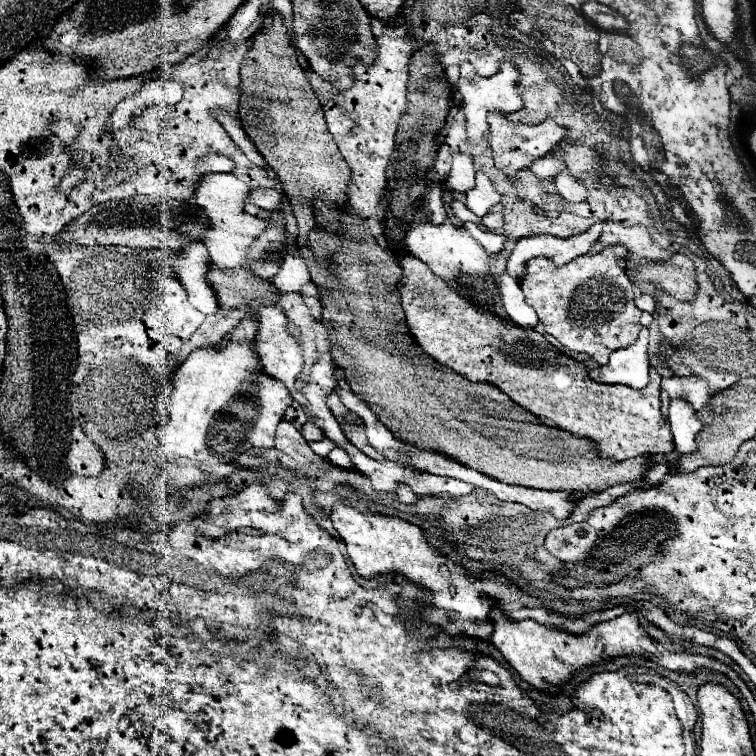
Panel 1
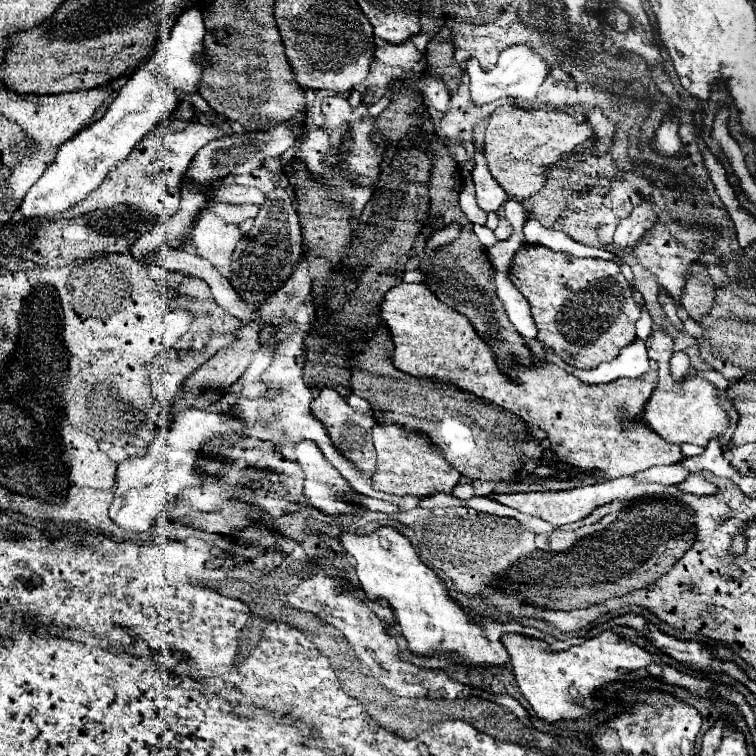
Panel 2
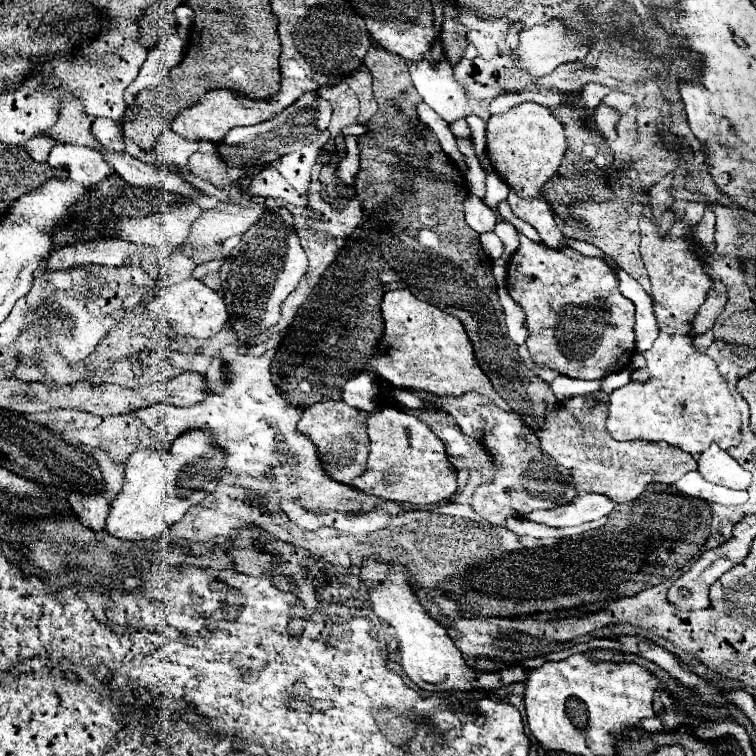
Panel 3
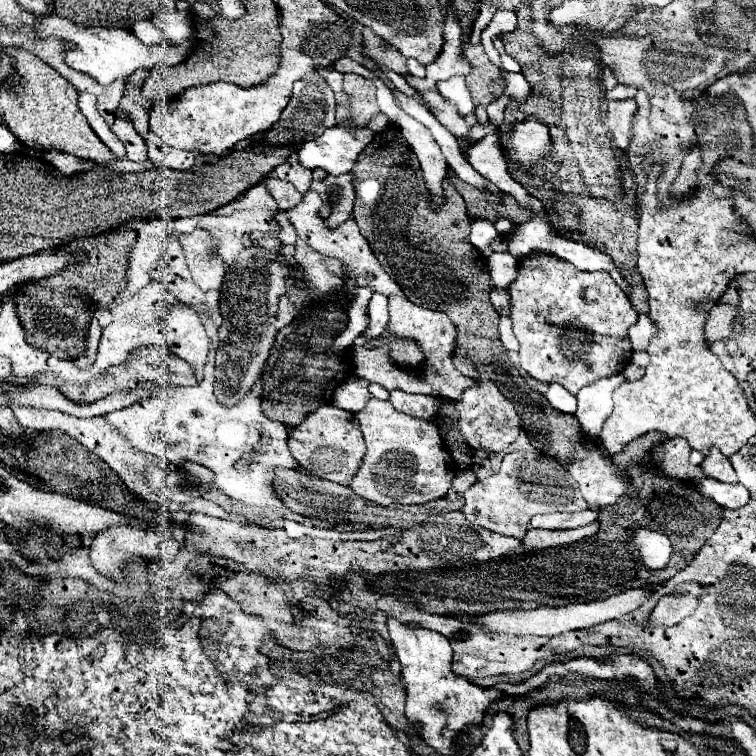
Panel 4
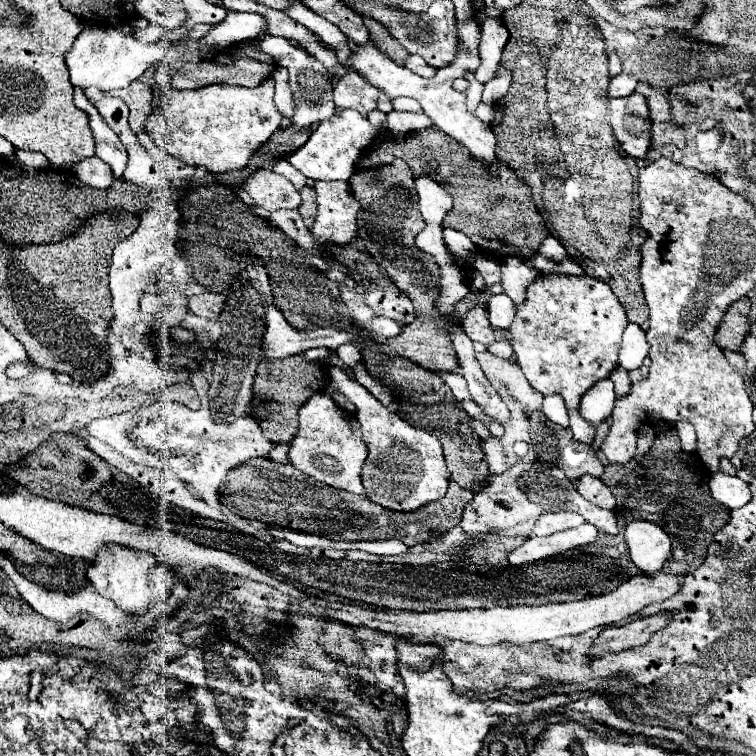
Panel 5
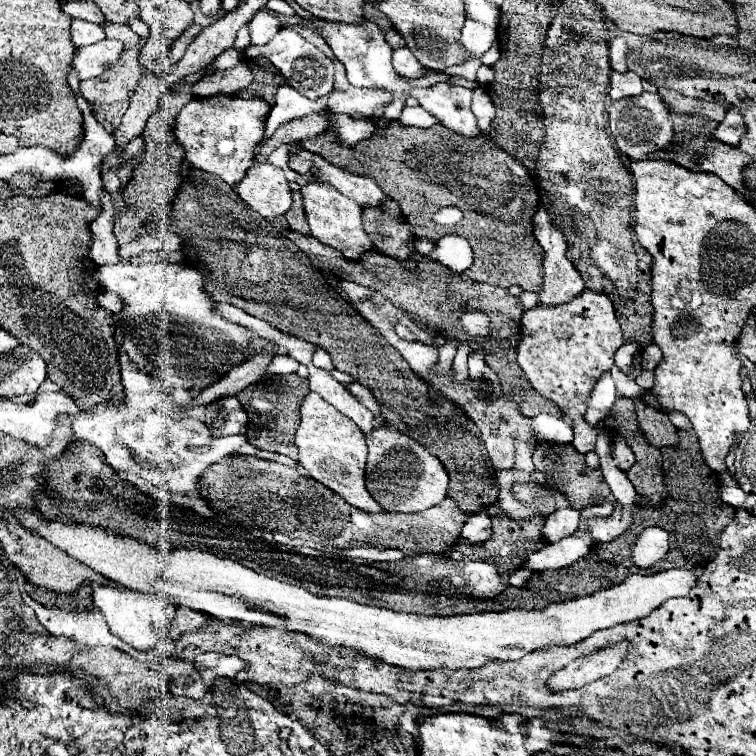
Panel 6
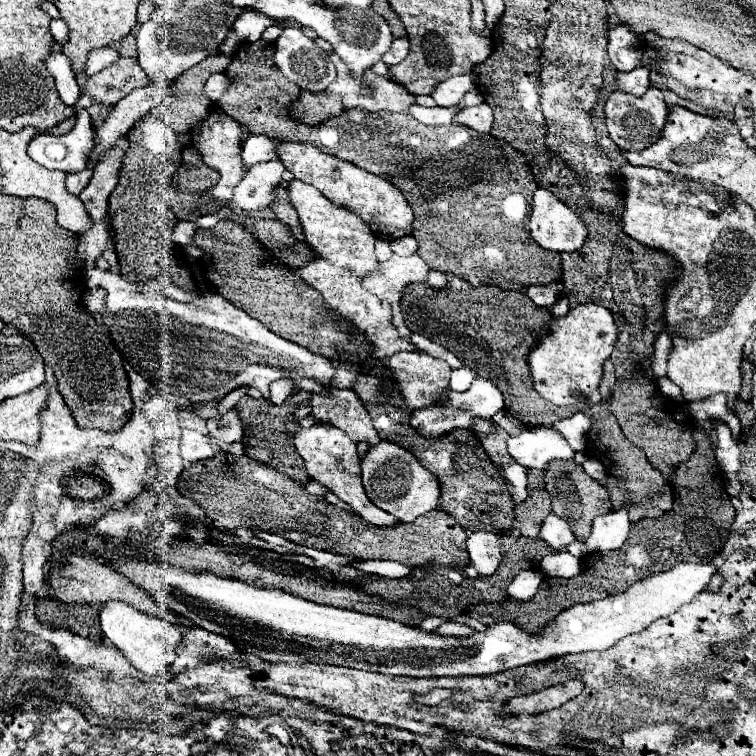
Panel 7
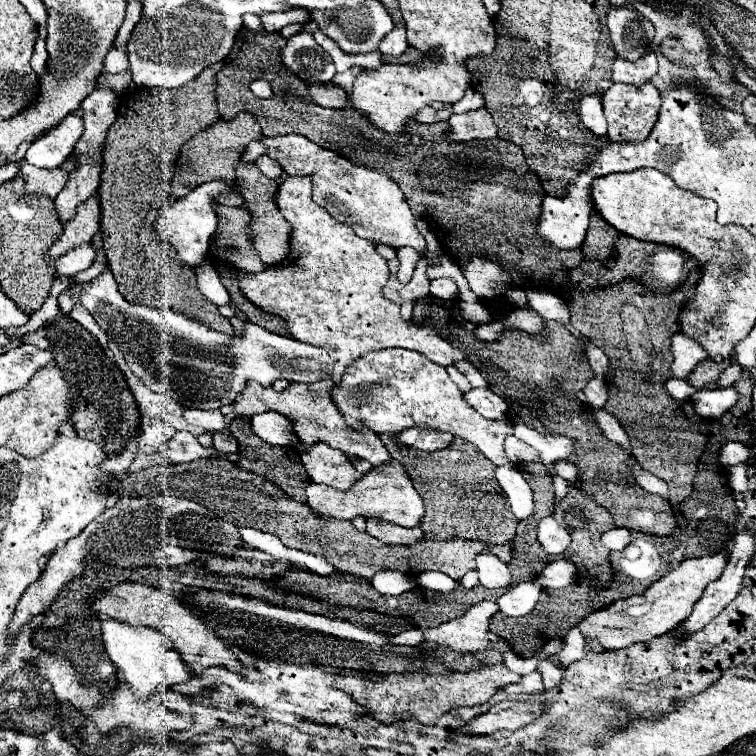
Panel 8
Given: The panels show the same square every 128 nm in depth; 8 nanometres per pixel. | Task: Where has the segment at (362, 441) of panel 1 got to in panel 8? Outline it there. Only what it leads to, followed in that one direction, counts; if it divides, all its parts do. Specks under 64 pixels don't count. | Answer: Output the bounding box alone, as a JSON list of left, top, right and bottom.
[302,444,424,546]

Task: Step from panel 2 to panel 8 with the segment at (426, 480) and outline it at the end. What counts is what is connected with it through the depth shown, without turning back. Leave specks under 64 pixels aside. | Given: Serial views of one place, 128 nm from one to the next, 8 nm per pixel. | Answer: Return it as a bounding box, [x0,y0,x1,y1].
[304,460,424,528]

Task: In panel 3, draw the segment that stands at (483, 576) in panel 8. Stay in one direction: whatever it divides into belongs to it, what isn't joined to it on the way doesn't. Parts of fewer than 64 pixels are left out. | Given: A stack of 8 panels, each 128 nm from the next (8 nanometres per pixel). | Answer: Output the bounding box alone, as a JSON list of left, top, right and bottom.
[472,440,578,528]

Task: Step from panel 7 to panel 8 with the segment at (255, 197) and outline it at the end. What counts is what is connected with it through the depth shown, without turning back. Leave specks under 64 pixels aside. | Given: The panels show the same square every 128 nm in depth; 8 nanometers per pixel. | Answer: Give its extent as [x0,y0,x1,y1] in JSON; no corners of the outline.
[256,156,282,180]

